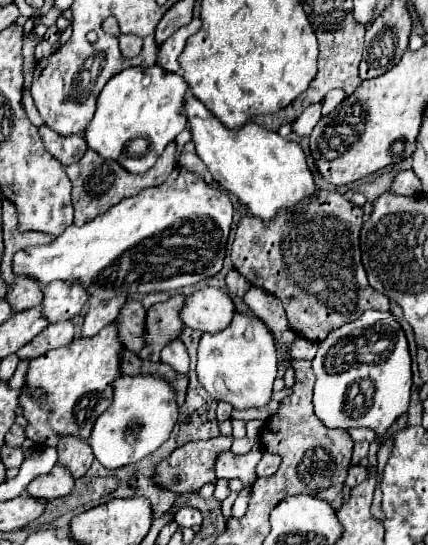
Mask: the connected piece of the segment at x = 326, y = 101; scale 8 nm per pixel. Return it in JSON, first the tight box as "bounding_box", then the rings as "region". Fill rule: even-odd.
{"bounding_box":[321,90,343,116],"region":[[[331,90],[331,92],[327,92],[325,96],[323,96],[323,102],[321,102],[321,114],[325,116],[325,114],[329,114],[337,104],[341,104],[341,100],[343,100],[343,92],[341,90]]]}

